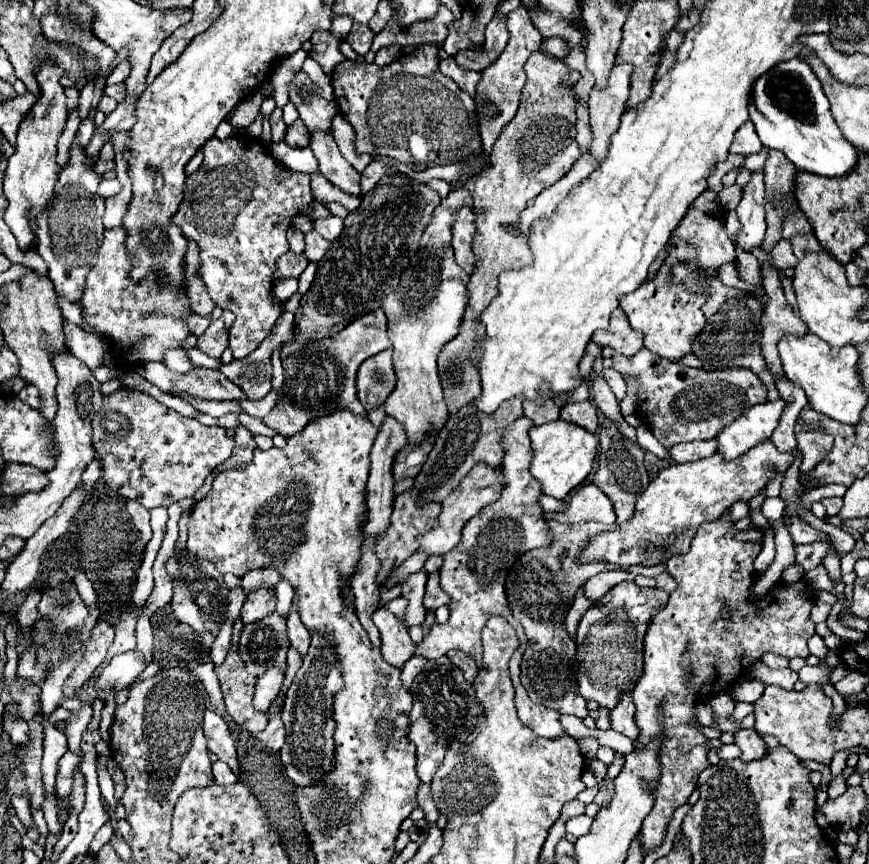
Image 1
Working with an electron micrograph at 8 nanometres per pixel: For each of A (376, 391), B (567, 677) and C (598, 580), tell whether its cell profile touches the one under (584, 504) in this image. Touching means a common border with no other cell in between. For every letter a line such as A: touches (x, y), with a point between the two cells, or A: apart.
A: apart
B: touches (577, 523)
C: apart

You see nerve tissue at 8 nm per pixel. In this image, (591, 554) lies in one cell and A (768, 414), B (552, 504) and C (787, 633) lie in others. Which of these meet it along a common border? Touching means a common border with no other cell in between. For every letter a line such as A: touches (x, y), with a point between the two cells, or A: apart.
A: touches (740, 454)
B: apart
C: touches (693, 537)

